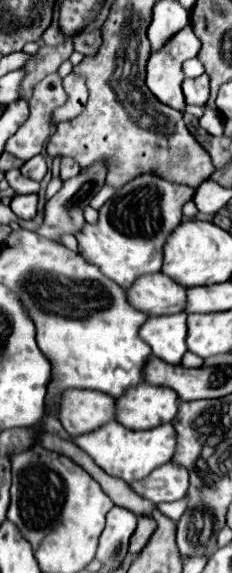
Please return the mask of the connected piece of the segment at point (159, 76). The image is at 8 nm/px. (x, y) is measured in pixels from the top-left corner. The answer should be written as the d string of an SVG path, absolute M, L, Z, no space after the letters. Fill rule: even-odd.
M188 25L184 31L176 33L160 53L152 53L148 59L148 75L146 85L158 97L160 103L184 111L184 95L182 95L182 63L198 55L200 41Z

